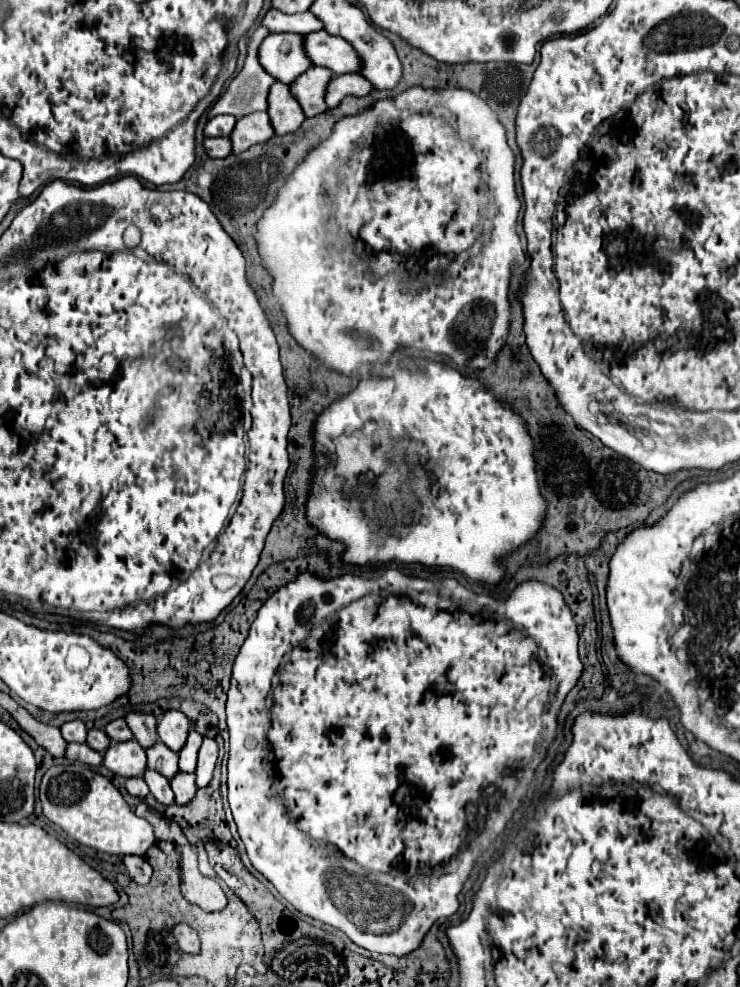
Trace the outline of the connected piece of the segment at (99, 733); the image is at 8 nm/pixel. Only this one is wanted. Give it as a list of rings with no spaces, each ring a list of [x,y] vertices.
[[[90,729],[86,743],[102,755],[106,751],[106,745],[110,745],[110,739],[108,739],[108,735],[102,729]]]

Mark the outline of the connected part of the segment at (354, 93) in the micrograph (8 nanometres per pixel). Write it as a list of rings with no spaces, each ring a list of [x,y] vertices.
[[[350,73],[350,75],[338,75],[334,81],[330,81],[330,89],[326,91],[326,103],[328,107],[338,107],[344,97],[366,97],[372,93],[374,87],[368,79]]]

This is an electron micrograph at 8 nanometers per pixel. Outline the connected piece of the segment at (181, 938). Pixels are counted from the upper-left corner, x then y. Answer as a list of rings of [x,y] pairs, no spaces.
[[[174,927],[172,929],[172,935],[176,937],[178,941],[178,947],[186,953],[198,953],[200,951],[200,939],[196,935],[196,931],[192,931],[190,927]]]

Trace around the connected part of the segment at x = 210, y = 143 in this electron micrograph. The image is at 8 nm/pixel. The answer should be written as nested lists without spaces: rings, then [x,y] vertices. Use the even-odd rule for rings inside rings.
[[[214,137],[214,139],[206,139],[204,147],[208,151],[210,157],[228,157],[232,153],[232,145],[230,145],[230,137]]]

